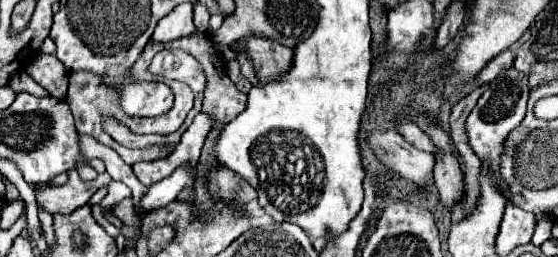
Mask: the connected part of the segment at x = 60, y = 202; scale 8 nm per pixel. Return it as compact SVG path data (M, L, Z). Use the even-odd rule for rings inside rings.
M75 170L69 172L69 180L63 186L43 186L37 190L37 202L51 214L71 214L77 208L89 204L91 196L99 188L107 188L111 178L107 174L99 176L97 180L83 182Z

